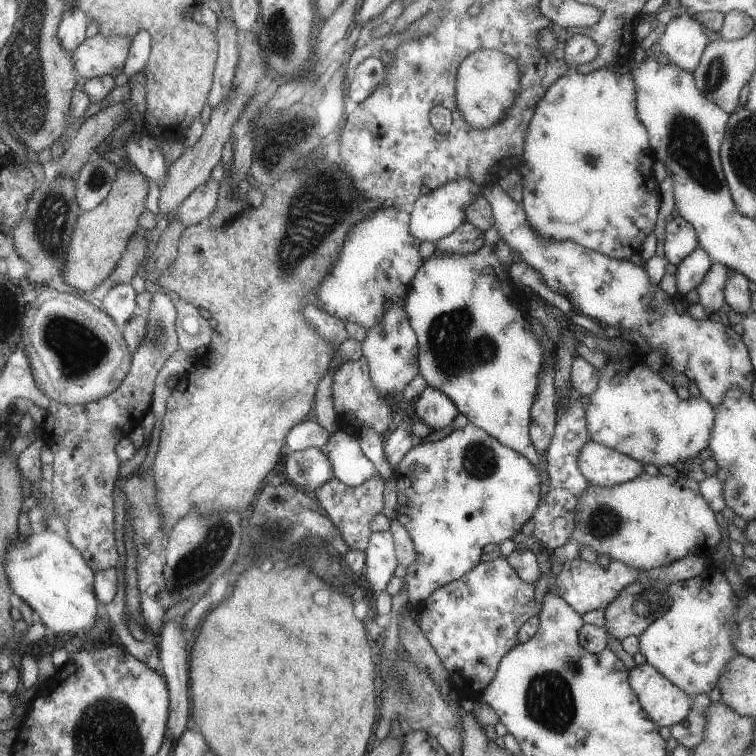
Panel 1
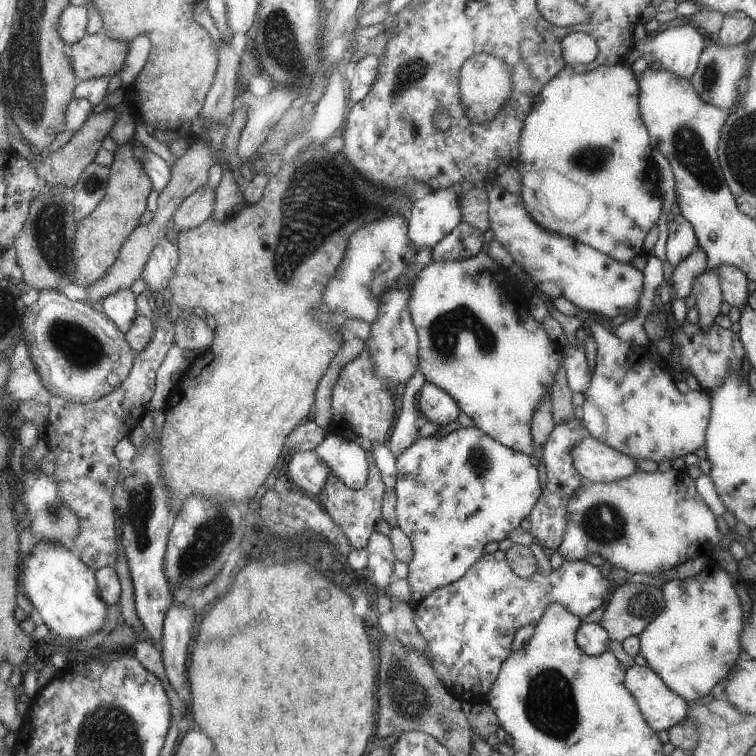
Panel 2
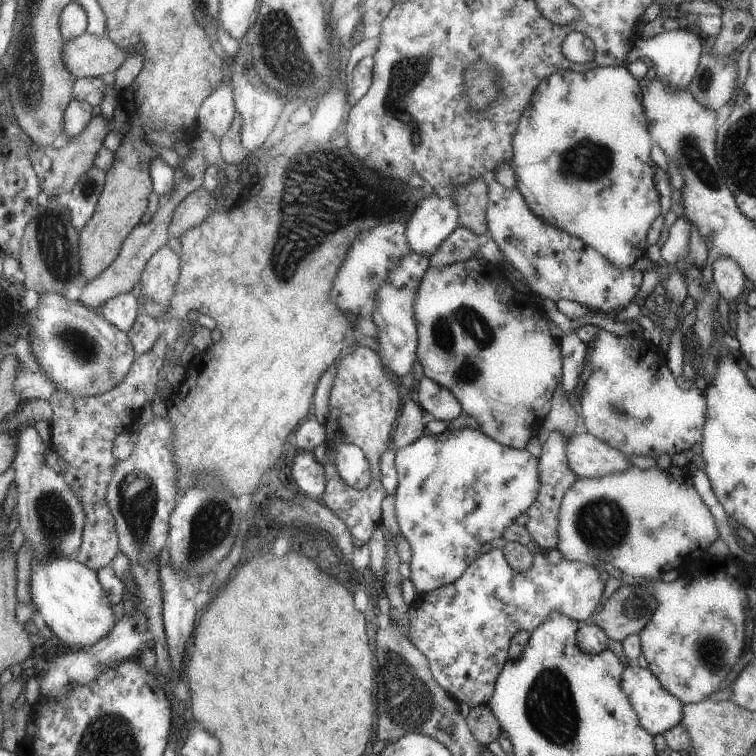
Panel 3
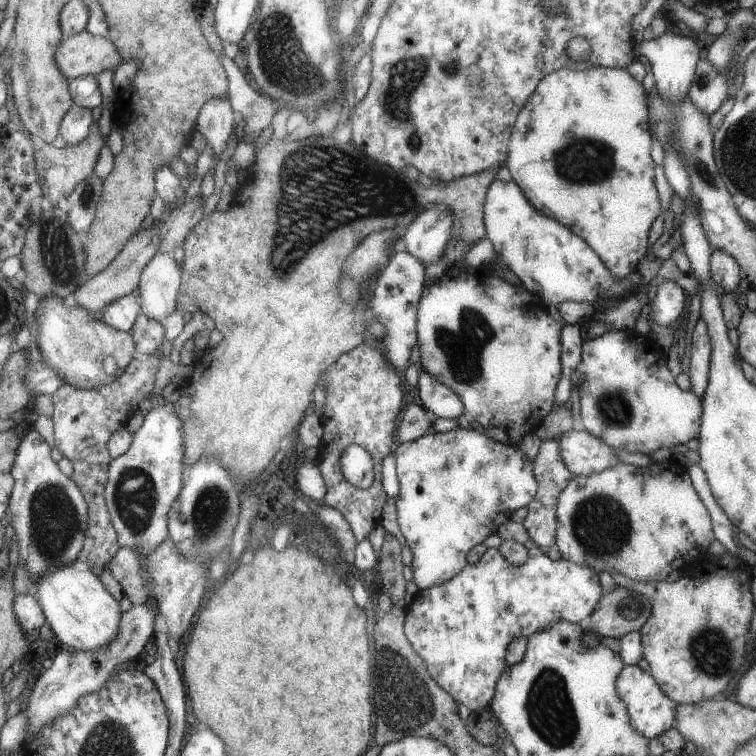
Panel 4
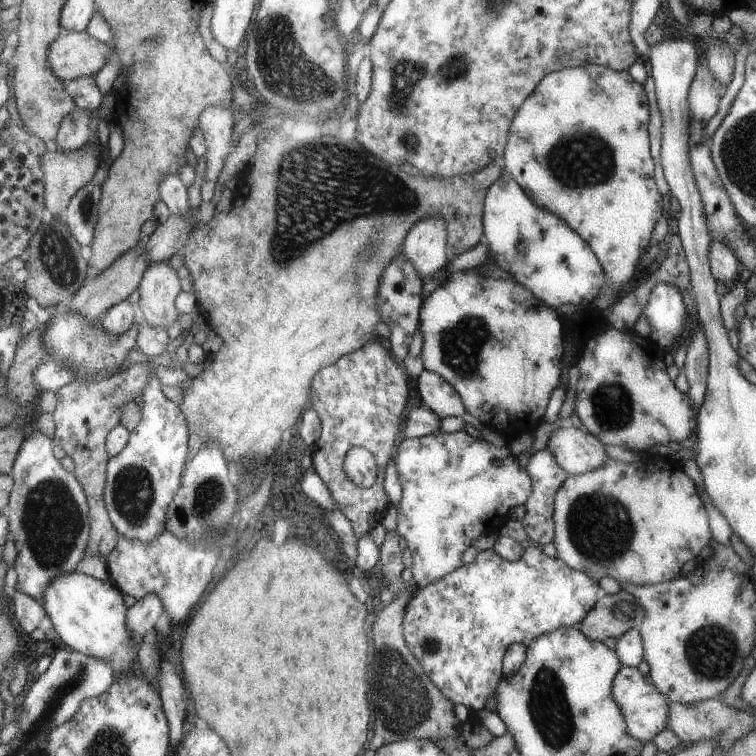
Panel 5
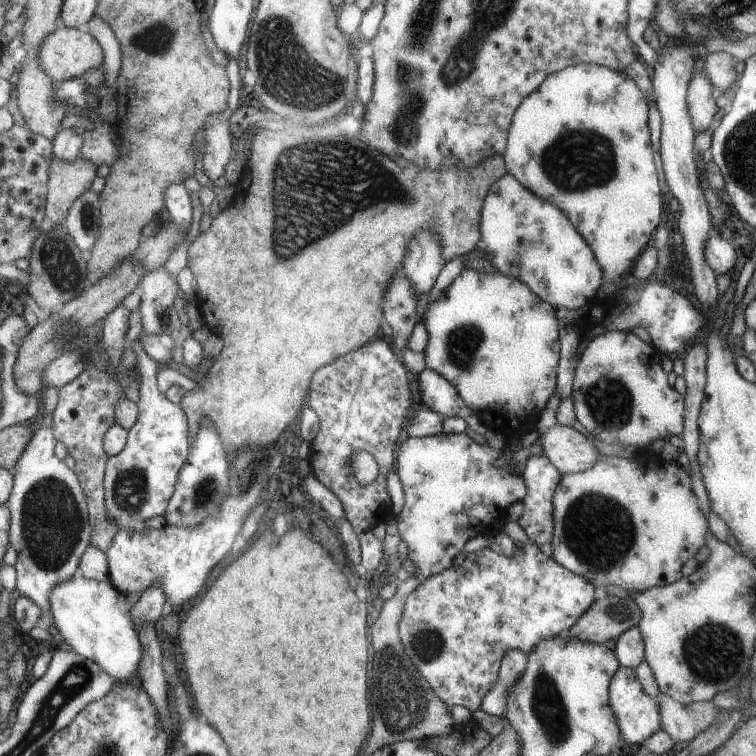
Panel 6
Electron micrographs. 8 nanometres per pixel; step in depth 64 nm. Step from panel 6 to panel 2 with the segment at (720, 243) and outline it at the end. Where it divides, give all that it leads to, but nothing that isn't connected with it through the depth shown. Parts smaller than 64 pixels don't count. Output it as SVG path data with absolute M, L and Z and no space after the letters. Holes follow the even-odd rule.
M719 264L715 268L718 273L718 281L721 282L722 301L729 307L741 309L747 300L747 278L745 274L731 264Z

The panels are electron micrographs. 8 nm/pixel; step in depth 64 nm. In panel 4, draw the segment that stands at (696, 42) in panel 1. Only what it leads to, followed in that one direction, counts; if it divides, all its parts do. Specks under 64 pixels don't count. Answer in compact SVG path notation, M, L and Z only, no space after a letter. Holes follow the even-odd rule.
M664 31L658 38L643 40L635 45L634 56L647 58L655 81L655 91L665 100L675 102L685 98L699 60L699 48L695 40L681 34Z

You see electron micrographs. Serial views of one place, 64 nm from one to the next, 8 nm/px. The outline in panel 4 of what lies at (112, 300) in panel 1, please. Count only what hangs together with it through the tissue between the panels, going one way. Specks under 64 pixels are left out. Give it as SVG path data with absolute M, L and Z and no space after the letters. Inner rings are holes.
M129 294L108 302L97 318L115 330L128 331L133 326L138 310L138 299Z

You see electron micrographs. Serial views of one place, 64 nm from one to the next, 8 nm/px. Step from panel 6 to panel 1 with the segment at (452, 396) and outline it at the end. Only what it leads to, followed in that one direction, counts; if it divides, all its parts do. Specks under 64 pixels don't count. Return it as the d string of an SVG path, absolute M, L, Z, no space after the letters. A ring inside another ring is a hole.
M426 384L418 389L412 414L421 419L432 431L452 424L458 409L454 401Z

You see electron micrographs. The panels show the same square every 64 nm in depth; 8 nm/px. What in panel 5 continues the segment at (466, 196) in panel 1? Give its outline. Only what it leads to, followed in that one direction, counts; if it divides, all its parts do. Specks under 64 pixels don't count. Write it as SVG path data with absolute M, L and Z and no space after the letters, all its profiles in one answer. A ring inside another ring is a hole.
M437 215L418 220L405 236L402 253L423 280L449 262L444 220Z

